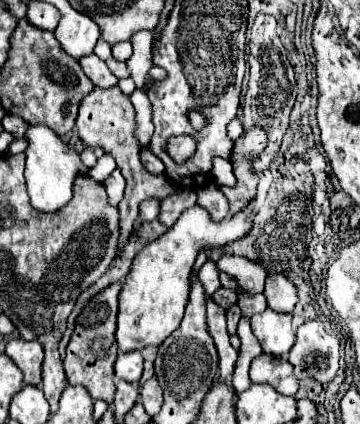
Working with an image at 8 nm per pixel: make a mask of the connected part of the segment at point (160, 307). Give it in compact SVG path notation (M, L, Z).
M255 200L247 204L239 214L227 216L221 222L213 222L201 206L193 206L179 217L173 228L161 238L147 244L133 260L127 282L119 294L117 314L117 344L121 352L143 350L145 346L159 346L179 324L189 302L189 272L201 250L213 250L221 244L231 244L249 234L255 216Z

